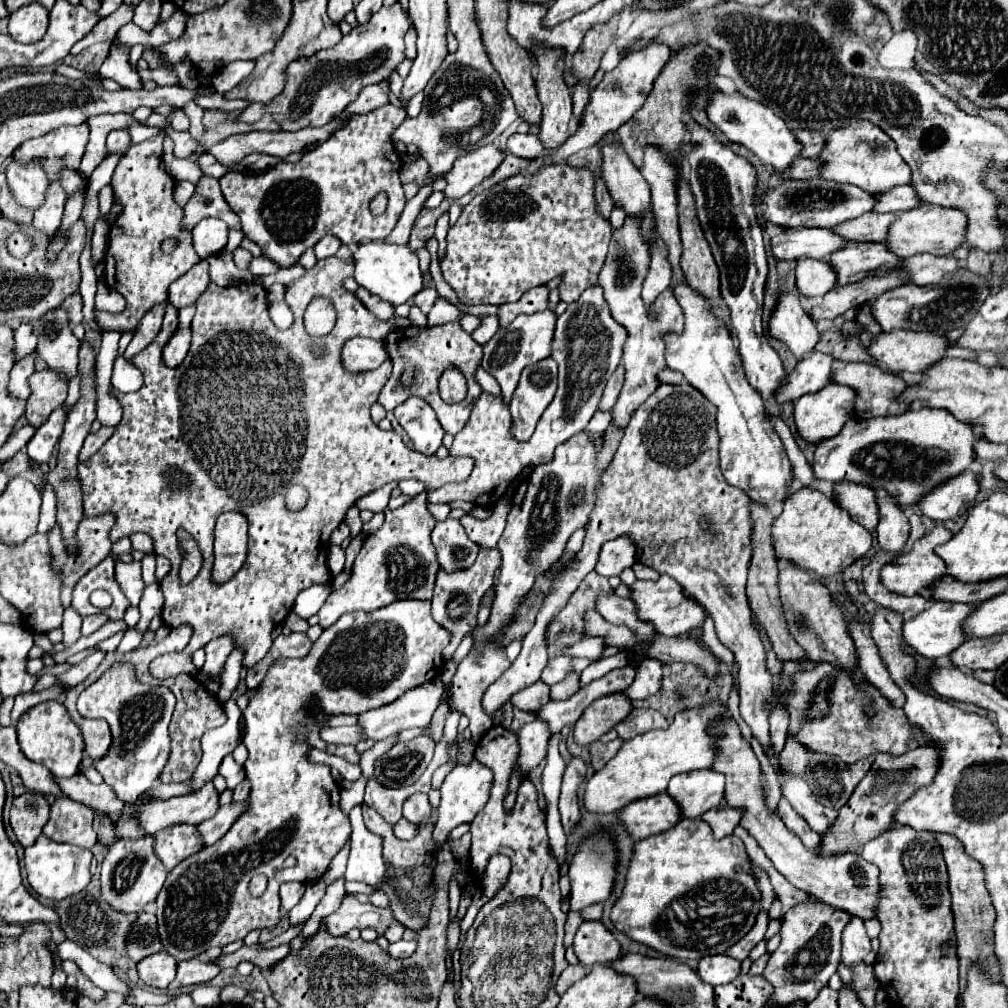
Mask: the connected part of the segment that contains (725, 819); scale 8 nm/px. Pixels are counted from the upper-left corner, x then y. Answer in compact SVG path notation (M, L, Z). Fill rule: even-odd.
M723 806L723 808L713 808L713 810L705 812L701 818L707 820L707 824L713 830L713 836L717 840L721 840L733 832L733 828L739 824L741 816L743 816L741 810L733 810L729 806Z

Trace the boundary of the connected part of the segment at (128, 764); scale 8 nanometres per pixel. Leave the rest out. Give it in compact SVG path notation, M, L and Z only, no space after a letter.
M129 662L113 664L95 684L81 692L77 710L85 718L103 718L111 728L113 742L107 750L109 766L99 768L105 784L125 802L135 802L141 792L149 790L163 772L169 750L169 722L175 710L175 694L163 684L143 684L135 676L135 668Z

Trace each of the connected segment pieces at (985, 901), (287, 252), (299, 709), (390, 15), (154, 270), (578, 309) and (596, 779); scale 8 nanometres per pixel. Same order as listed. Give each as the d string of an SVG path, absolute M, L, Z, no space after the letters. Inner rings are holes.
M937 834L937 842L943 848L943 856L949 868L949 890L953 896L953 914L955 914L955 934L957 934L957 954L959 954L959 990L963 994L967 986L967 966L971 962L983 962L987 966L987 974L995 978L995 982L1001 982L1001 966L999 960L995 958L993 952L993 924L995 924L995 908L991 904L989 892L985 888L983 880L983 870L981 864L971 860L965 852L963 846L947 834Z
M393 104L381 106L369 114L351 116L345 128L337 130L327 142L307 150L301 162L297 164L289 164L281 160L273 168L257 172L257 174L231 172L223 176L219 180L221 192L229 208L239 216L245 238L255 242L263 250L263 256L271 258L279 268L293 266L307 248L315 246L327 234L337 236L347 246L359 244L363 240L367 242L367 240L387 238L391 230L395 228L403 212L403 206L407 202L403 194L403 186L399 182L399 162L397 162L399 154L391 142L391 132L403 120L405 120L403 108L397 108ZM381 192L385 192L388 196L387 208L381 216L373 216L369 210L369 204Z
M397 600L393 602L391 606L383 606L371 614L343 614L333 626L329 626L327 630L323 630L323 634L319 636L319 640L313 644L311 652L305 656L305 658L277 658L269 668L267 668L267 674L255 694L255 698L249 700L249 706L245 708L243 712L243 724L245 724L245 732L243 732L243 744L247 746L249 750L249 758L245 762L245 772L249 776L249 782L251 782L251 792L249 792L249 806L247 810L233 822L233 826L229 828L229 832L219 840L215 842L213 846L207 846L203 848L201 852L193 854L191 858L185 858L183 862L179 862L179 866L175 866L169 874L167 874L167 880L163 884L163 890L159 892L159 898L155 900L157 902L157 926L159 926L159 938L163 942L163 950L167 954L171 954L177 962L181 960L187 960L187 958L195 958L199 954L203 954L205 950L213 948L213 946L227 946L235 940L243 940L251 930L265 930L265 928L275 928L279 918L281 918L281 900L279 900L279 884L283 882L313 882L313 880L319 880L329 862L333 860L333 856L347 844L349 836L351 836L351 824L349 824L349 816L343 814L343 810L339 808L339 786L337 782L331 778L331 772L329 772L329 766L319 766L319 764L313 764L307 760L307 750L309 746L305 744L305 736L301 732L295 730L295 724L303 724L303 726L309 726L309 728L317 728L317 724L307 716L305 712L305 706L309 700L313 698L319 698L319 704L321 704L321 710L323 714L327 716L333 716L333 714L363 714L367 710L373 710L373 708L379 708L379 706L385 706L385 704L391 704L393 700L397 700L401 694L405 694L407 690L413 690L415 686L421 686L433 678L439 678L441 672L443 672L443 656L441 656L441 650L449 644L449 632L443 630L437 622L433 622L431 618L431 602L423 602L423 600ZM289 856L295 856L297 858L297 866L293 868L287 868L283 866L283 862L289 858ZM255 874L265 874L269 878L269 884L267 884L267 890L253 898L249 894L249 880L255 876Z
M399 2L383 6L373 14L371 22L353 28L339 44L321 50L311 58L299 58L287 68L285 90L271 102L271 114L279 114L277 124L285 132L295 132L305 126L325 126L337 118L349 102L369 84L383 82L399 62L403 62L403 36L411 20L401 10Z
M163 134L131 146L115 168L111 180L113 194L123 206L123 212L117 216L109 230L105 282L109 288L123 294L123 298L127 300L127 308L121 314L103 314L97 310L97 320L103 330L135 330L143 314L157 302L163 302L167 298L167 286L179 276L183 276L193 264L197 264L191 234L181 230L183 208L175 206L173 200L175 180L169 172L161 168L161 142ZM165 238L177 240L177 248L171 254L165 254L161 250L161 242Z
M587 288L581 298L567 306L567 310L557 318L551 358L559 364L559 388L541 416L535 434L527 442L517 442L511 436L511 414L509 408L501 402L499 396L483 392L473 404L471 416L465 428L455 434L453 446L449 448L451 456L469 456L475 460L473 472L463 484L447 484L427 492L429 502L451 502L467 500L479 506L493 506L509 486L509 482L527 466L527 464L545 464L553 458L553 450L567 442L571 436L579 434L591 420L601 400L607 378L615 372L623 356L623 342L627 340L627 330L611 318L607 302L603 298L603 288Z
M709 704L703 708L687 708L681 710L673 724L667 730L651 730L647 734L639 734L625 742L617 756L607 762L599 772L595 772L585 786L583 792L583 806L589 812L609 814L615 810L621 810L625 804L655 796L667 790L669 780L675 774L693 772L693 770L705 770L711 766L715 758L715 738L707 734L711 718L727 714L727 708L721 704Z

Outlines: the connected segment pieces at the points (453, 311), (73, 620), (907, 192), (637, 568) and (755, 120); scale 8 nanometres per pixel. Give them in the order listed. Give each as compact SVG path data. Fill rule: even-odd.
M443 300L443 302L437 302L431 308L427 318L429 318L429 326L435 326L435 324L445 324L445 322L451 322L451 320L459 320L459 316L461 316L461 312Z
M69 606L65 608L63 613L63 645L65 648L73 645L81 637L81 625L83 618L80 616L79 612Z
M895 186L895 190L887 190L883 194L875 194L879 198L879 206L875 206L873 212L905 212L913 206L919 206L921 202L915 196L915 190L911 186Z
M635 562L631 568L633 568L637 580L655 580L655 578L659 578L659 574L655 570L651 570L651 568L647 568L647 566L639 564L639 562Z
M709 90L709 100L707 100L707 118L727 136L729 142L737 142L757 154L763 164L771 164L773 170L785 170L789 164L799 156L801 144L795 142L795 134L785 126L783 118L779 118L771 108L739 94L725 94L721 90ZM759 132L763 132L763 144L759 146Z

